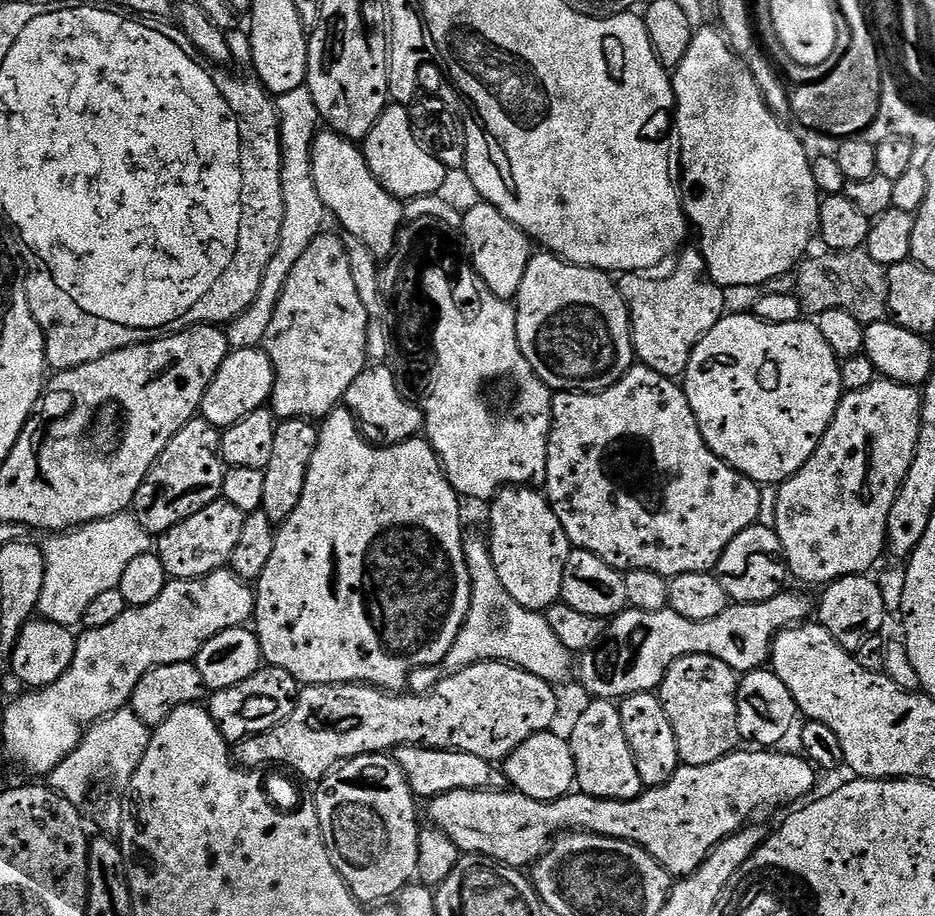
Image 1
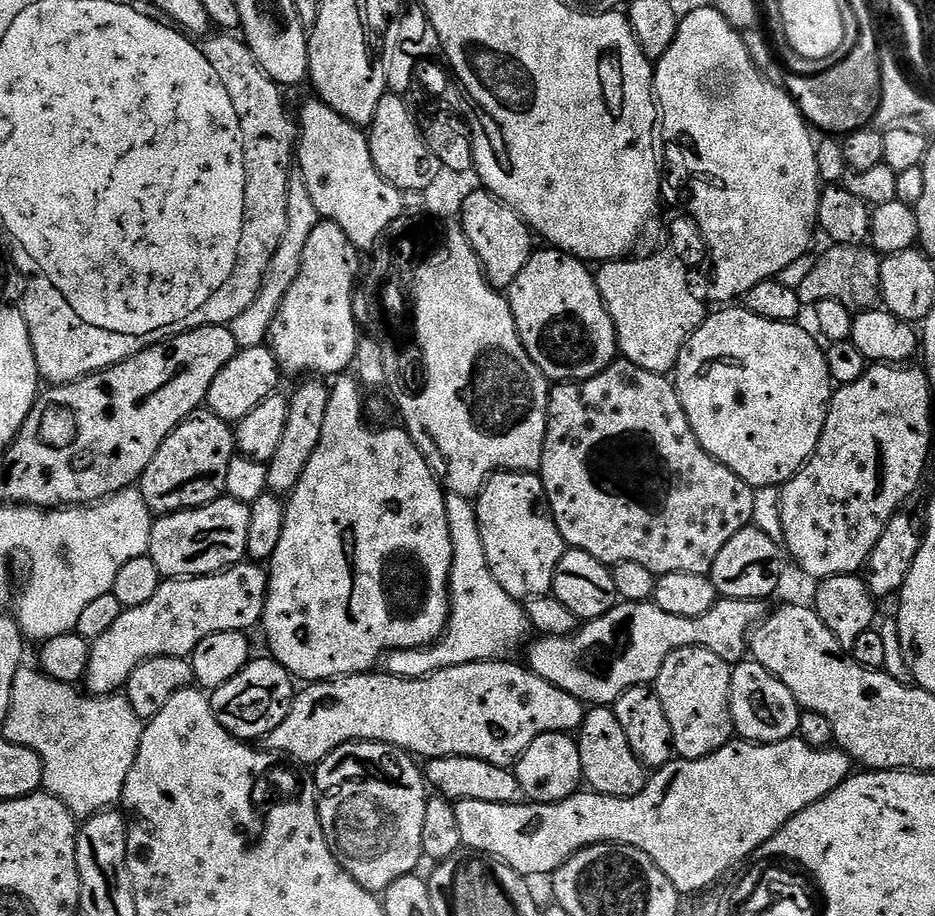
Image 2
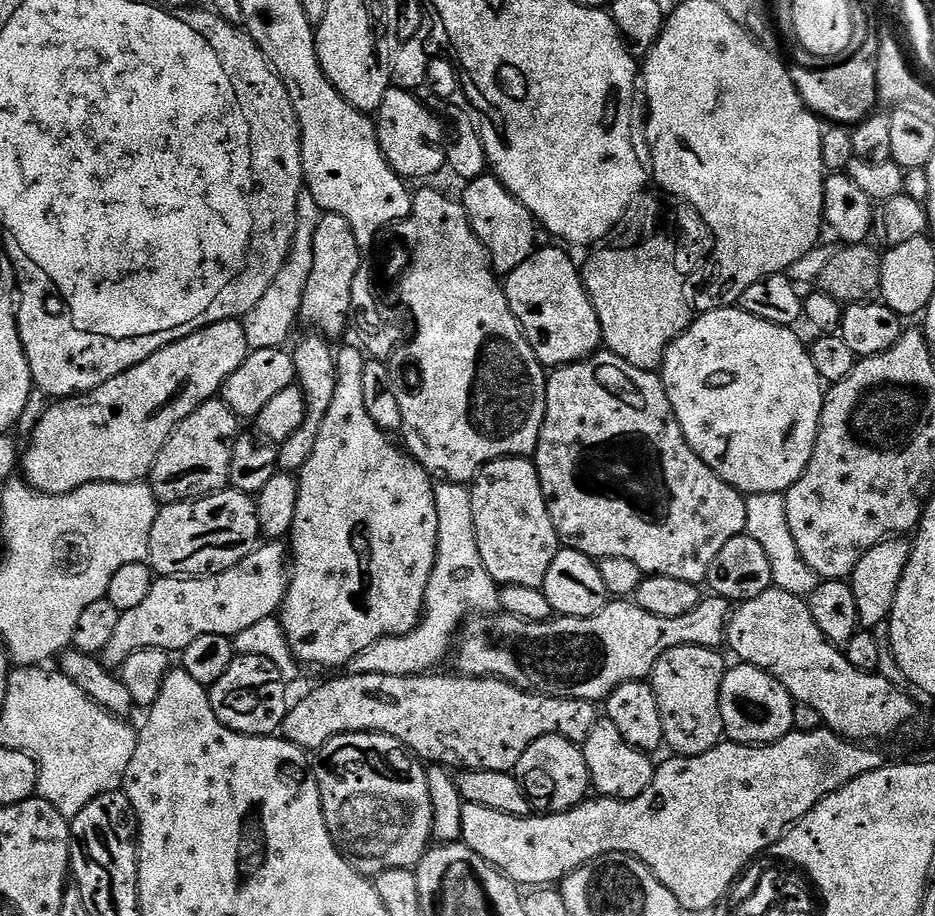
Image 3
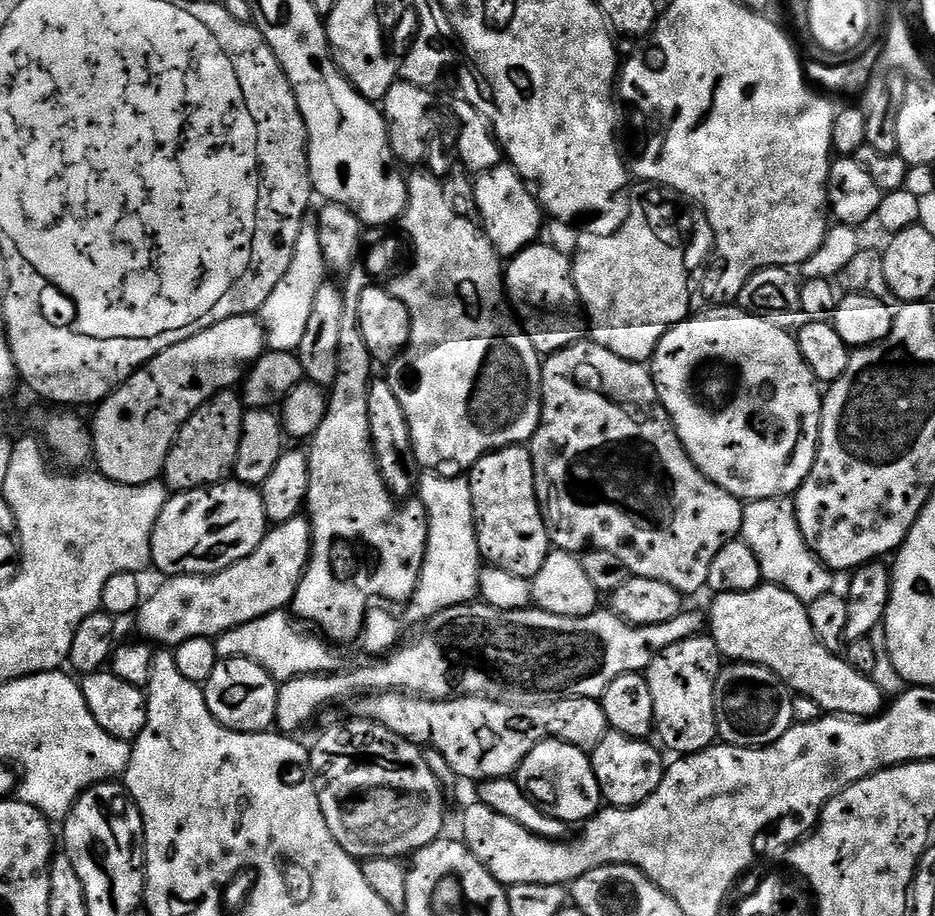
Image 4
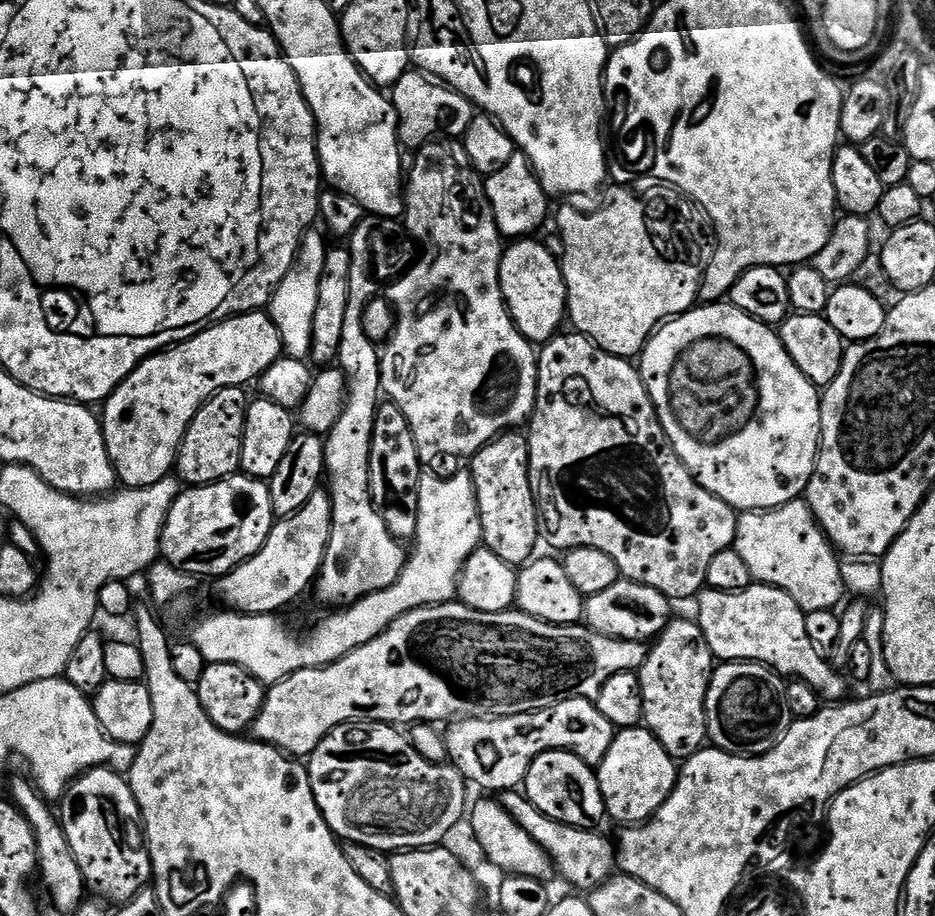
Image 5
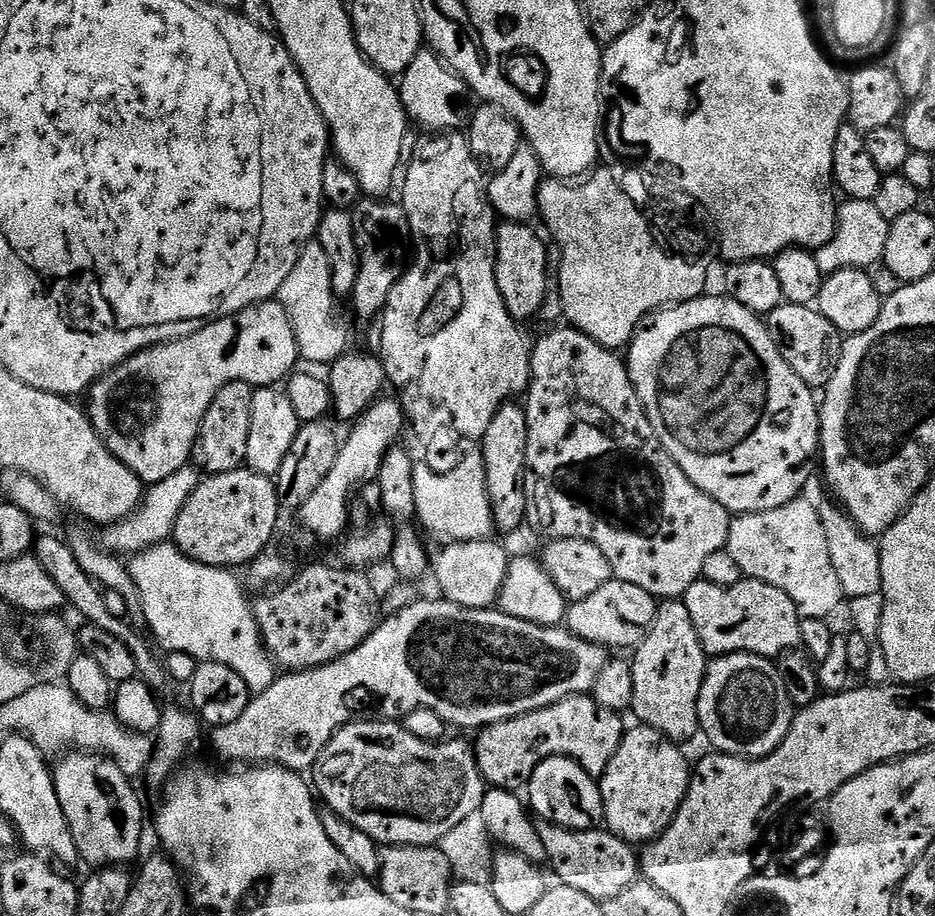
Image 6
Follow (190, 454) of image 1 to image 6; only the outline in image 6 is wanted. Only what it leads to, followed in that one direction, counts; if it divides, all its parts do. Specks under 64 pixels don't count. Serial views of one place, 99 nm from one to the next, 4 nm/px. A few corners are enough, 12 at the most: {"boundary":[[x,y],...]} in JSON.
{"boundary":[[253,385],[222,386],[191,463],[217,476],[245,467]]}

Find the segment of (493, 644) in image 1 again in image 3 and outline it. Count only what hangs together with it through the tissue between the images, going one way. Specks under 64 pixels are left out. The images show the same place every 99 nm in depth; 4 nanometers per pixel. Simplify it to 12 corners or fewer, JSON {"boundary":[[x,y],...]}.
{"boundary":[[435,485],[438,550],[420,625],[346,665],[419,676],[473,614],[500,608],[478,554],[472,494]]}

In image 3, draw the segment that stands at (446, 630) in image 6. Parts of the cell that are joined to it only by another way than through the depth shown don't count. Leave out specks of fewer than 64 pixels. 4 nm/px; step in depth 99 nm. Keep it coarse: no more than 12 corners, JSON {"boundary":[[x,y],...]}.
{"boundary":[[624,598],[532,624],[478,614],[455,671],[604,702],[687,644],[723,649],[729,601],[682,618]]}

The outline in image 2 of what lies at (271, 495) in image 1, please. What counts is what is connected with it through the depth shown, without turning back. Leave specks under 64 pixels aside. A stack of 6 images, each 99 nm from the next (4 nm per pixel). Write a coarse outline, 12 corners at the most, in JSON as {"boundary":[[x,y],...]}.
{"boundary":[[329,385],[291,393],[286,431],[268,464],[268,491],[287,497],[322,438]]}

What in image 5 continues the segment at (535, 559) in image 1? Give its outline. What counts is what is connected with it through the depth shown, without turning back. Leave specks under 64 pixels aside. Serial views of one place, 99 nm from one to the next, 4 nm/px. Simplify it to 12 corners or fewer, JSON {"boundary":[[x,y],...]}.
{"boundary":[[528,437],[470,460],[482,544],[523,566],[542,536]]}

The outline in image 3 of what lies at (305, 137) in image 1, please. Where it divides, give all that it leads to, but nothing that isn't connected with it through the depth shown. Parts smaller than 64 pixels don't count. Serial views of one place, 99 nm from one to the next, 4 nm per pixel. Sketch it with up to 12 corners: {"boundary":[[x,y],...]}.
{"boundary":[[301,192],[288,261],[242,318],[249,349],[298,325],[322,210]]}

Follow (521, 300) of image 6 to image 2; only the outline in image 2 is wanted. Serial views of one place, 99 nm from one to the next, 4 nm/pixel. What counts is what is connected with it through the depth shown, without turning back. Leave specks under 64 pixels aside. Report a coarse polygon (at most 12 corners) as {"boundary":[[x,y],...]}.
{"boundary":[[533,251],[506,292],[550,382],[617,363],[616,327],[585,261]]}

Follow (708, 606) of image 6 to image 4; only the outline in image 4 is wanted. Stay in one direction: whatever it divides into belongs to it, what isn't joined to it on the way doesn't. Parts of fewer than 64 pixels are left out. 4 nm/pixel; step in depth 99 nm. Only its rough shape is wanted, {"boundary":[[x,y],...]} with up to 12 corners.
{"boundary":[[777,584],[722,592],[706,612],[721,657],[768,668],[821,713],[886,704],[826,650],[808,605]]}

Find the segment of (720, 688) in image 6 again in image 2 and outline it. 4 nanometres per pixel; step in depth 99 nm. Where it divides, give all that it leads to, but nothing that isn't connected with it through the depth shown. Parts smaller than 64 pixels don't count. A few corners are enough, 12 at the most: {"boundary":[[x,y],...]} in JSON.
{"boundary":[[755,662],[732,670],[732,727],[773,744],[800,730],[801,706]]}

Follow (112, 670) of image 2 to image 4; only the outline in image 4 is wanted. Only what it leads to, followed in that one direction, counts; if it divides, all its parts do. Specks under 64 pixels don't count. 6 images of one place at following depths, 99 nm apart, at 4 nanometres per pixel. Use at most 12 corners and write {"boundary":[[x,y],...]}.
{"boundary":[[301,514],[212,576],[167,577],[135,613],[156,646],[287,609],[311,553]]}

